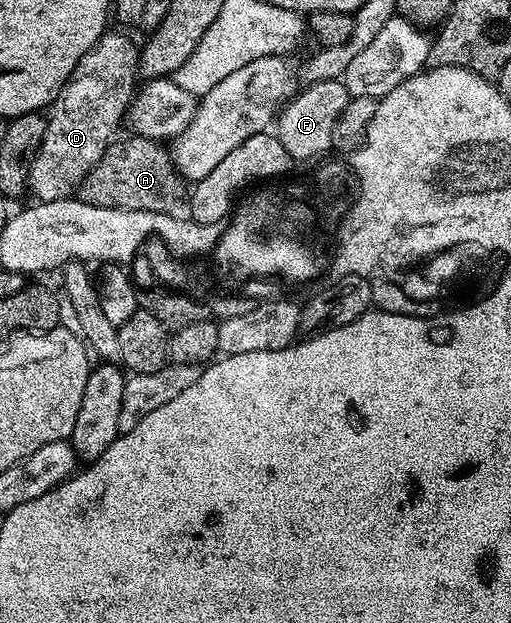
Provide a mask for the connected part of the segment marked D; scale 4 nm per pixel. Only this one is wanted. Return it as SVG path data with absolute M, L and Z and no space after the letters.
M120 28L115 29L109 29L96 41L94 48L86 52L86 56L72 73L72 79L50 107L52 115L50 113L47 115L42 144L36 150L36 157L33 158L32 166L28 169L31 193L36 193L40 202L53 202L73 197L79 191L82 180L90 172L90 168L94 168L94 164L98 164L98 160L107 152L114 138L112 133L125 119L126 111L138 86L136 78L138 79L141 47L138 42L136 46L135 40L128 35L128 32Z

